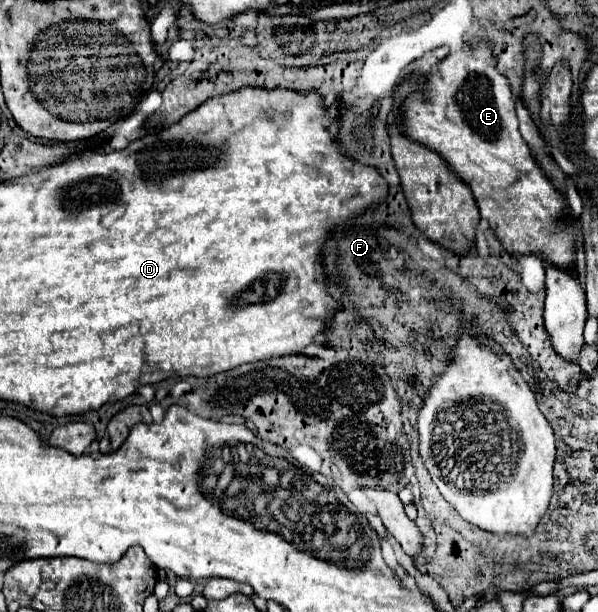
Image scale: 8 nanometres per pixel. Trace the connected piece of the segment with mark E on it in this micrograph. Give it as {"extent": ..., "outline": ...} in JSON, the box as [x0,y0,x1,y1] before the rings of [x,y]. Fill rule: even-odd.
{"extent":[403,39,581,263],"outline":[[[479,39],[467,49],[449,53],[437,71],[427,75],[425,93],[415,93],[403,103],[403,129],[411,139],[439,151],[471,187],[481,217],[489,221],[509,253],[537,251],[555,263],[575,263],[581,231],[575,223],[569,229],[555,227],[555,219],[571,211],[559,191],[547,183],[519,133],[511,85],[495,69],[491,41]]]}

